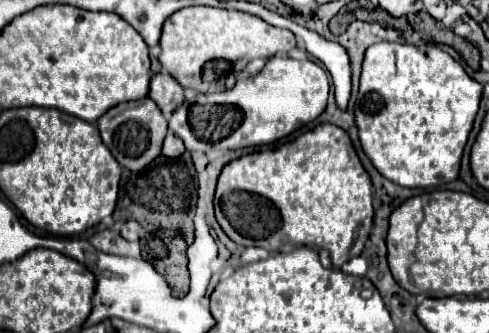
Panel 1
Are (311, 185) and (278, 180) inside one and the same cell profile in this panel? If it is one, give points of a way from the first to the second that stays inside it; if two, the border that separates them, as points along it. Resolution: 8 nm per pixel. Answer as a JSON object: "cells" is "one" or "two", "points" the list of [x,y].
{"cells":"one","points":[[294,181]]}

